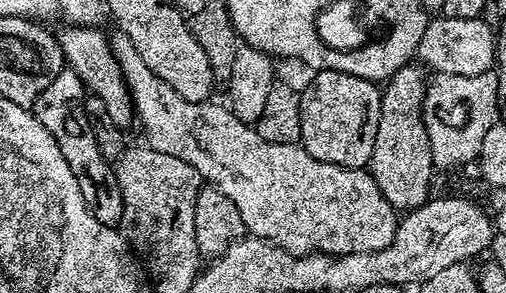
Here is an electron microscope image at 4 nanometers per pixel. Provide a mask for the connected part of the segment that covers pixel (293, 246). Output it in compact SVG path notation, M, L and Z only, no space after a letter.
M122 41L120 45L121 50L119 46L116 51L117 60L121 64L125 85L129 87L136 121L137 118L141 121L141 130L145 133L144 141L155 152L165 152L167 156L179 156L179 160L187 160L187 164L199 172L202 180L223 192L223 196L227 196L227 200L239 208L245 229L254 239L283 248L294 256L363 254L382 250L393 242L399 221L398 211L381 195L368 169L345 170L335 164L320 162L300 144L271 144L258 136L252 125L240 122L228 105L216 106L213 100L183 100L179 92L159 80L159 76L155 76L151 68L143 64L130 42Z

